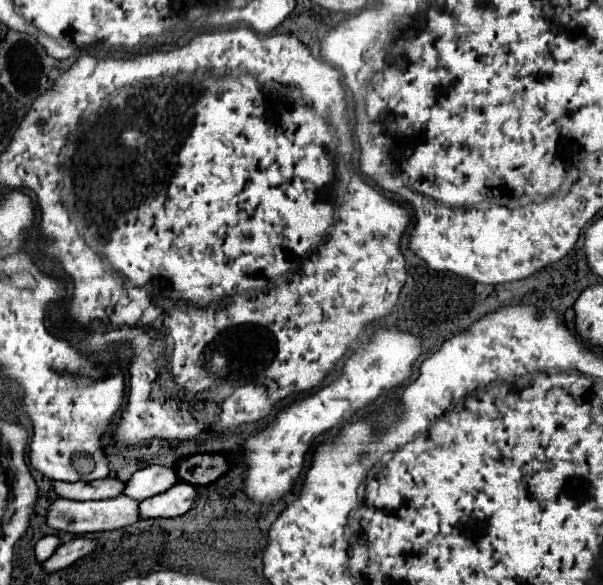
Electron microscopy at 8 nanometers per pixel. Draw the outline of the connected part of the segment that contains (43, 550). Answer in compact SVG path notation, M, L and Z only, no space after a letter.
M46 535L46 537L42 537L42 539L36 543L36 561L38 561L38 563L46 561L46 559L56 551L58 545L60 545L58 537L54 537L54 535Z

